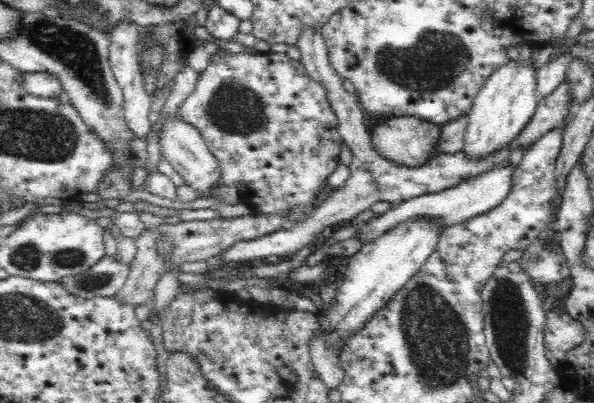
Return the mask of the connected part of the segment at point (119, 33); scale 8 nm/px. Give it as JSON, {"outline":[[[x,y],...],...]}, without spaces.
{"outline":[[[124,20],[116,24],[109,32],[109,64],[111,70],[121,86],[124,97],[124,110],[127,125],[138,139],[146,140],[148,134],[152,131],[152,124],[149,121],[150,106],[154,102],[153,97],[146,94],[146,86],[140,71],[140,61],[138,59],[138,27],[130,20]]]}

